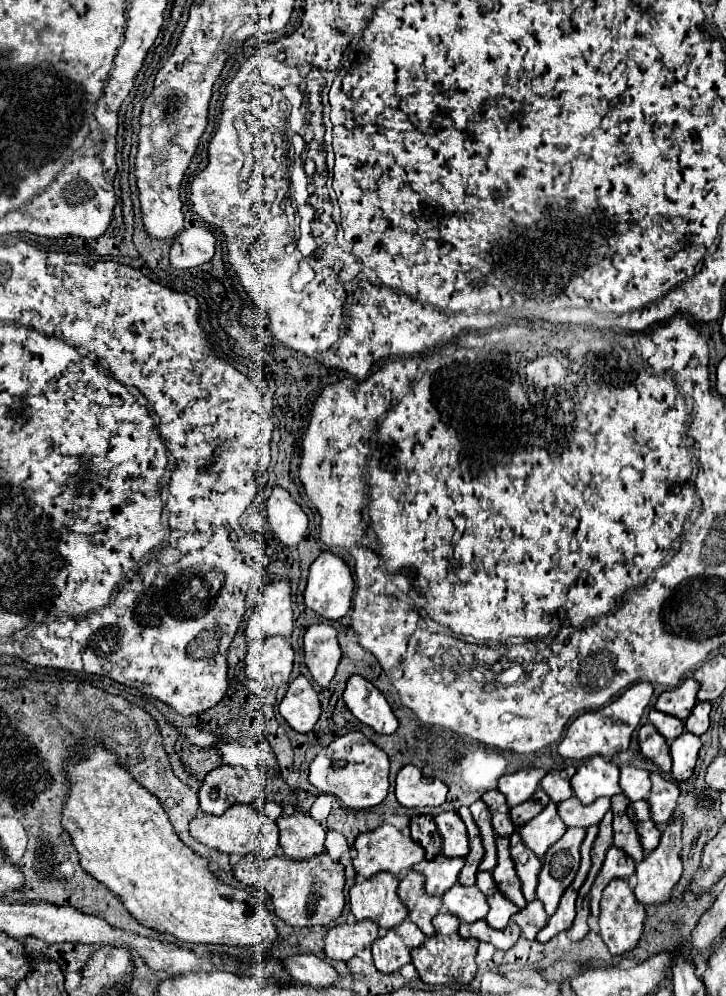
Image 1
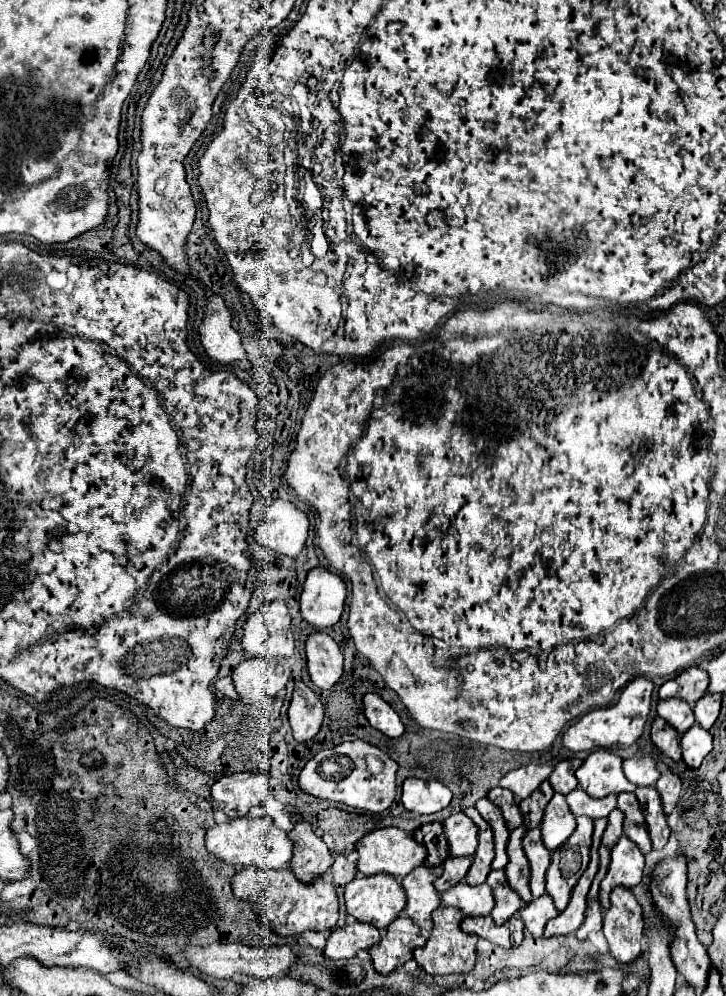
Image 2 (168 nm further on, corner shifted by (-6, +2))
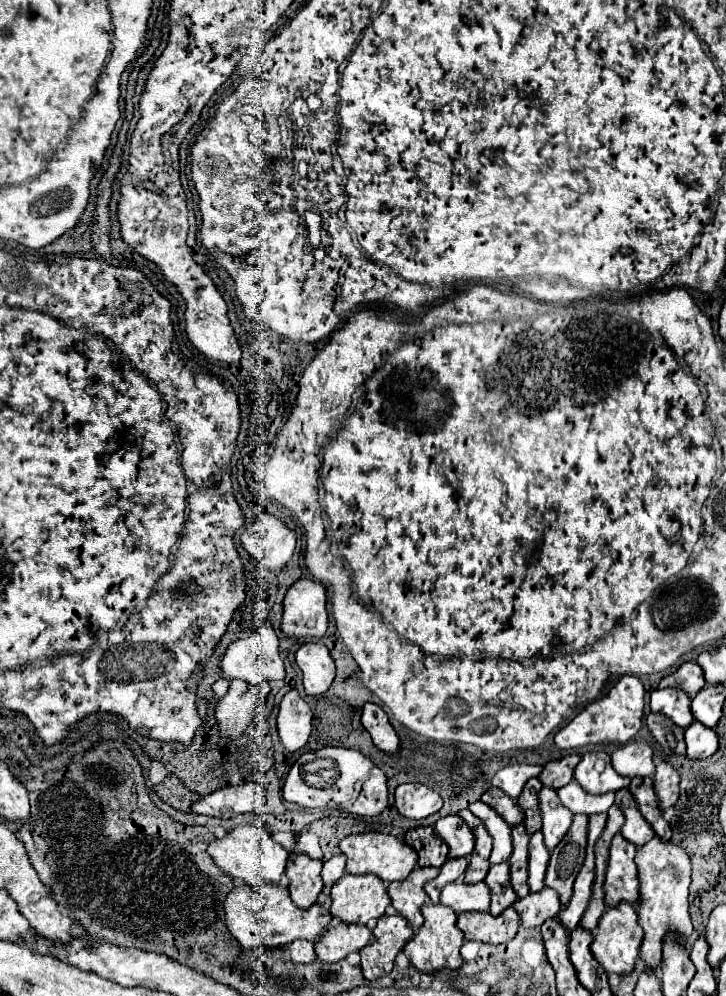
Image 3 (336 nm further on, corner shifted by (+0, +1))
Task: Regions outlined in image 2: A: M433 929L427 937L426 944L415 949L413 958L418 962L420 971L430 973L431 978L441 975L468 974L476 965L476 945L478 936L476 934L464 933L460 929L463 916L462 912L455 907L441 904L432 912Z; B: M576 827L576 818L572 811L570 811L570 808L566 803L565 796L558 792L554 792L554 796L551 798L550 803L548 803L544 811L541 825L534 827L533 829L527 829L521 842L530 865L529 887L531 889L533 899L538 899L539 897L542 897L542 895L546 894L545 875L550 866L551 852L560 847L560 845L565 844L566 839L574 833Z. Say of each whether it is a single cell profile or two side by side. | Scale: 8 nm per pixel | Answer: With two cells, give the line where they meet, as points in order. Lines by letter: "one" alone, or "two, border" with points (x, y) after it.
A: one
B: two, border (539, 826), (542, 843), (550, 852)

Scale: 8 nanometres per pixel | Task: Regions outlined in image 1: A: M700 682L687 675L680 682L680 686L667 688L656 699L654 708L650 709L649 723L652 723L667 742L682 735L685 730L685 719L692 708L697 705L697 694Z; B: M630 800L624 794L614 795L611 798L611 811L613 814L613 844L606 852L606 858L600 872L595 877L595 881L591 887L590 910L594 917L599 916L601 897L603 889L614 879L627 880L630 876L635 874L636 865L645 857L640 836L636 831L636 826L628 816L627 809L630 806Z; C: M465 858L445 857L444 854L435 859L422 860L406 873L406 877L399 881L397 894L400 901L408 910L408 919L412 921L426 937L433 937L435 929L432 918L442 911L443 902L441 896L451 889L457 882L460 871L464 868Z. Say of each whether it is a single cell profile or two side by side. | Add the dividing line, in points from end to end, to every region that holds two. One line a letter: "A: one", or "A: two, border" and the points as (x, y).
A: two, border (653, 709), (656, 708), (662, 712), (673, 714), (684, 721)
B: two, border (613, 843), (624, 850), (637, 863)
C: two, border (411, 870), (415, 870), (424, 876), (423, 888), (429, 894), (440, 896)

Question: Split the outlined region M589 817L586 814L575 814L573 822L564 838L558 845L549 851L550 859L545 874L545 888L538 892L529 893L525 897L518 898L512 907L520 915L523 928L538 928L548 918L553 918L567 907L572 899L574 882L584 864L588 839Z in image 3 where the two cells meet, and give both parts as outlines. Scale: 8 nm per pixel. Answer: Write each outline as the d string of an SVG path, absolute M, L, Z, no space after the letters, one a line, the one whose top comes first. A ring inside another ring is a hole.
M575 814L564 838L549 851L550 859L545 874L545 887L556 890L561 907L570 903L574 882L584 864L588 839L589 817Z
M548 887L516 899L512 907L520 915L523 928L541 927L545 920L557 916L562 909L558 893Z

